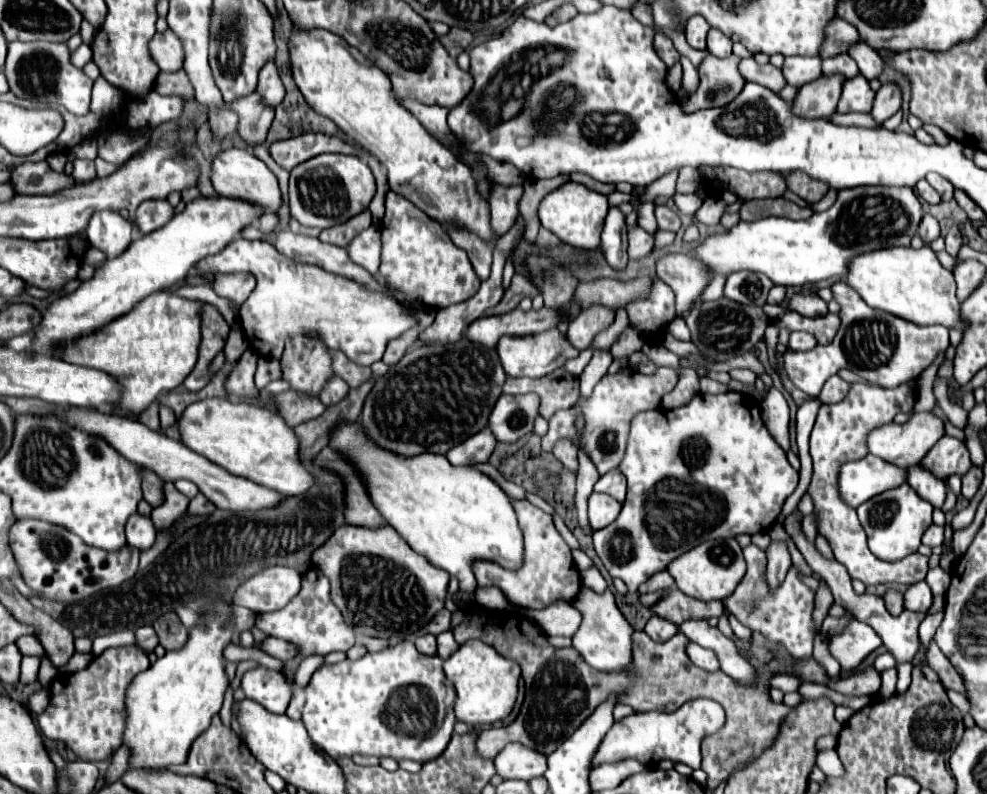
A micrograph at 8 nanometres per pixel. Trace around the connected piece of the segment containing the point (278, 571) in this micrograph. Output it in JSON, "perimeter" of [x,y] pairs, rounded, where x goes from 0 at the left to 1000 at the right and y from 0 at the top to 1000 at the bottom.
{"perimeter":[[[276,713],[249,730],[235,758],[249,763],[259,773],[286,768],[304,746],[304,720],[290,713]]]}

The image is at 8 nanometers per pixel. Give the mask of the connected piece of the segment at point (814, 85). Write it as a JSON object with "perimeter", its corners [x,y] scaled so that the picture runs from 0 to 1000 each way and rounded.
{"perimeter":[[[845,93],[831,96],[825,103],[815,106],[800,131],[802,144],[811,149],[841,149],[847,141],[853,103],[855,98]]]}

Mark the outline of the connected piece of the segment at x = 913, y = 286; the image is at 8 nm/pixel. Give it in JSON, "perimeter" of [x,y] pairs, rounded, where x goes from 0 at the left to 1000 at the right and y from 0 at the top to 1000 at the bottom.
{"perimeter":[[[902,312],[888,320],[875,320],[873,325],[865,325],[857,355],[873,373],[875,380],[879,380],[879,385],[902,393],[930,411],[952,408],[975,421],[983,411],[973,398],[973,378],[969,375],[967,348],[950,330],[944,312]]]}

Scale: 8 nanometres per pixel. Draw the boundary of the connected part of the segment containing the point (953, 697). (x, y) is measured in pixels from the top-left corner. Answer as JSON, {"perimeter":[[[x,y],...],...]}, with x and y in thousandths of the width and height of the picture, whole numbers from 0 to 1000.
{"perimeter":[[[959,869],[959,877],[965,888],[969,889],[976,901],[982,899],[983,887],[974,873],[967,869]]]}

